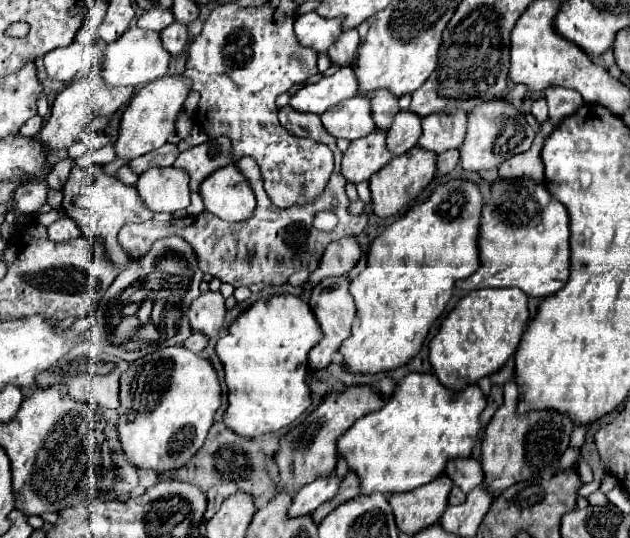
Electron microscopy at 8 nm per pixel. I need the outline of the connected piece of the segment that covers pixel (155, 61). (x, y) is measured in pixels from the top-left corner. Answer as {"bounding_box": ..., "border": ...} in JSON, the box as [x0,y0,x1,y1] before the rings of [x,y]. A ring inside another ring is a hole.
{"bounding_box":[101,27,171,89],"border":[[[131,27],[117,41],[105,47],[105,63],[103,63],[101,75],[111,85],[133,85],[135,89],[141,89],[149,81],[163,77],[167,73],[169,61],[171,61],[171,55],[167,53],[167,49],[163,49],[159,33]]]}

